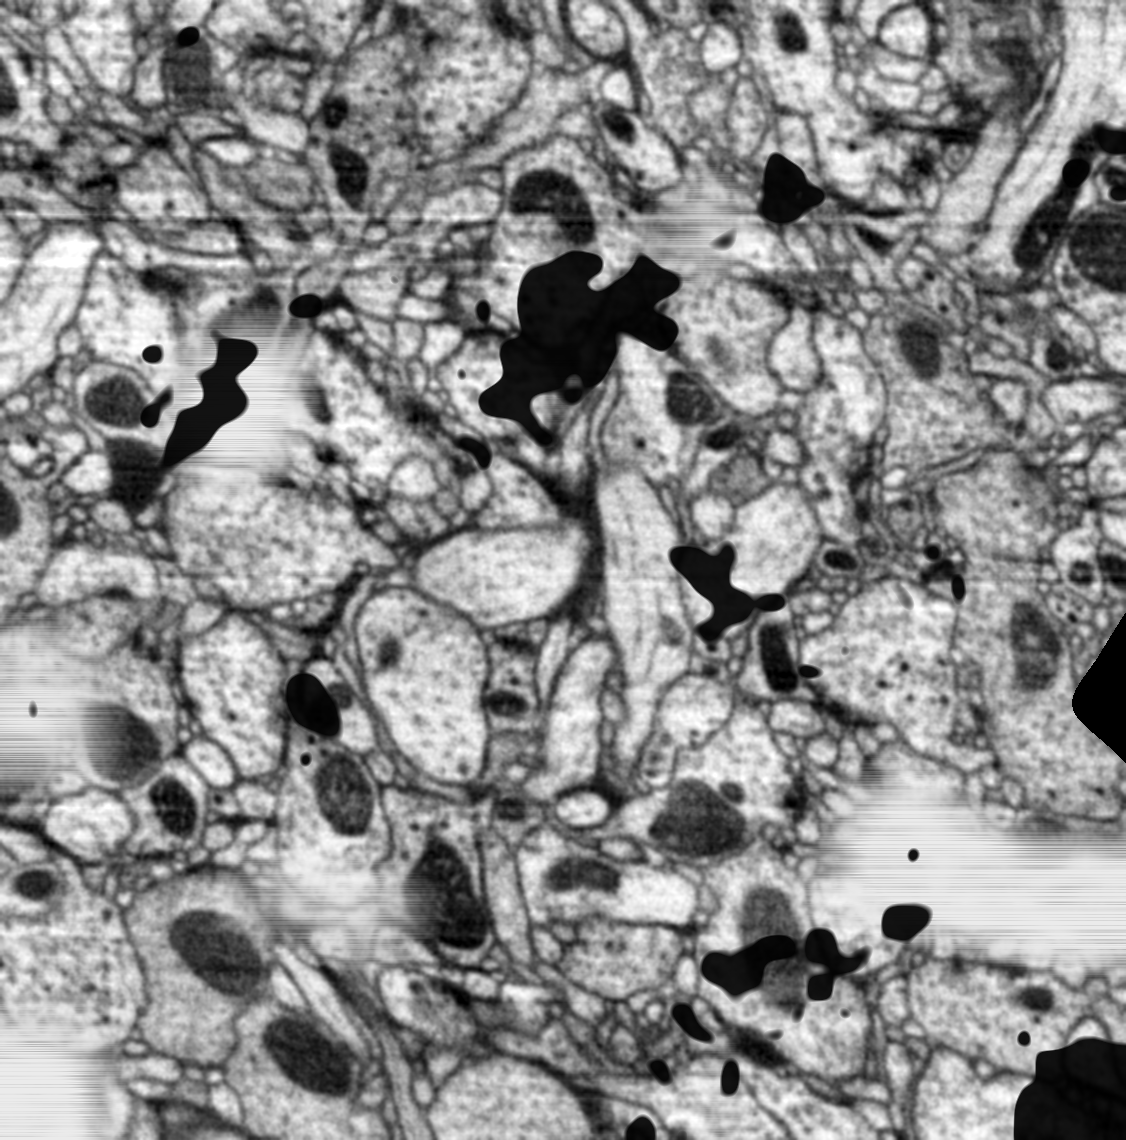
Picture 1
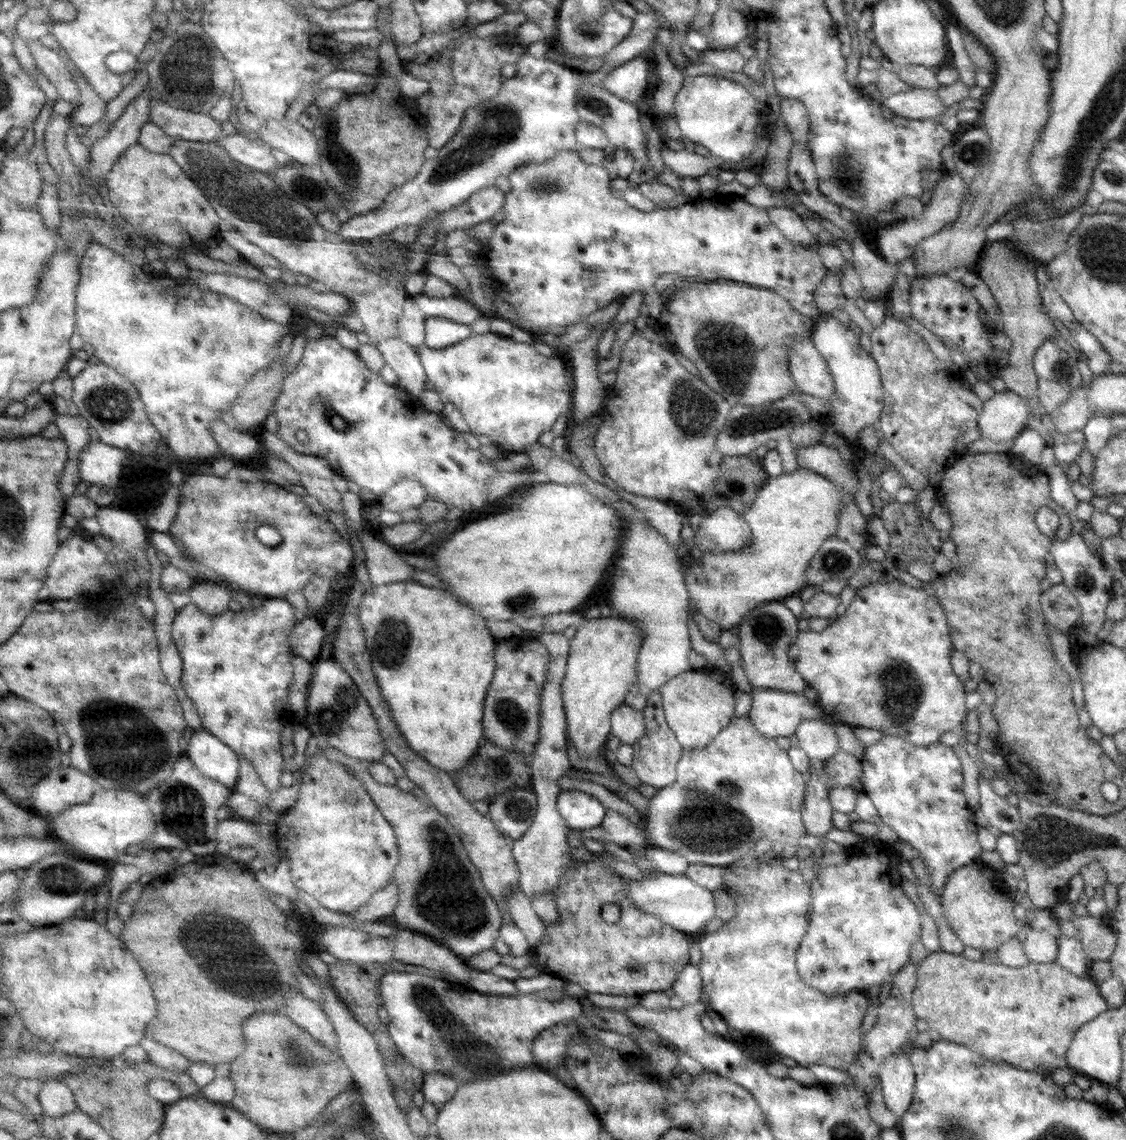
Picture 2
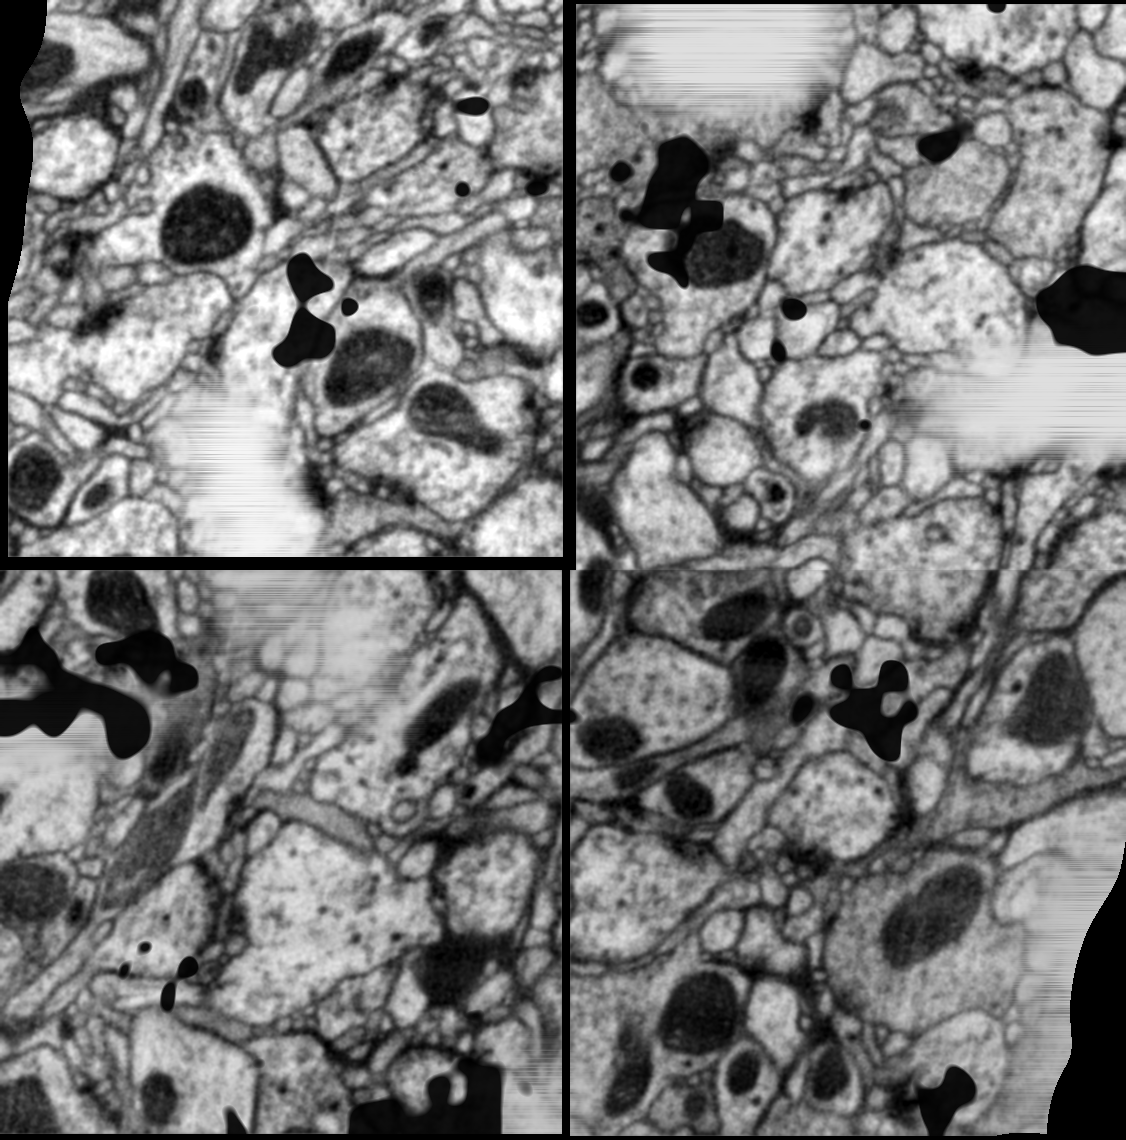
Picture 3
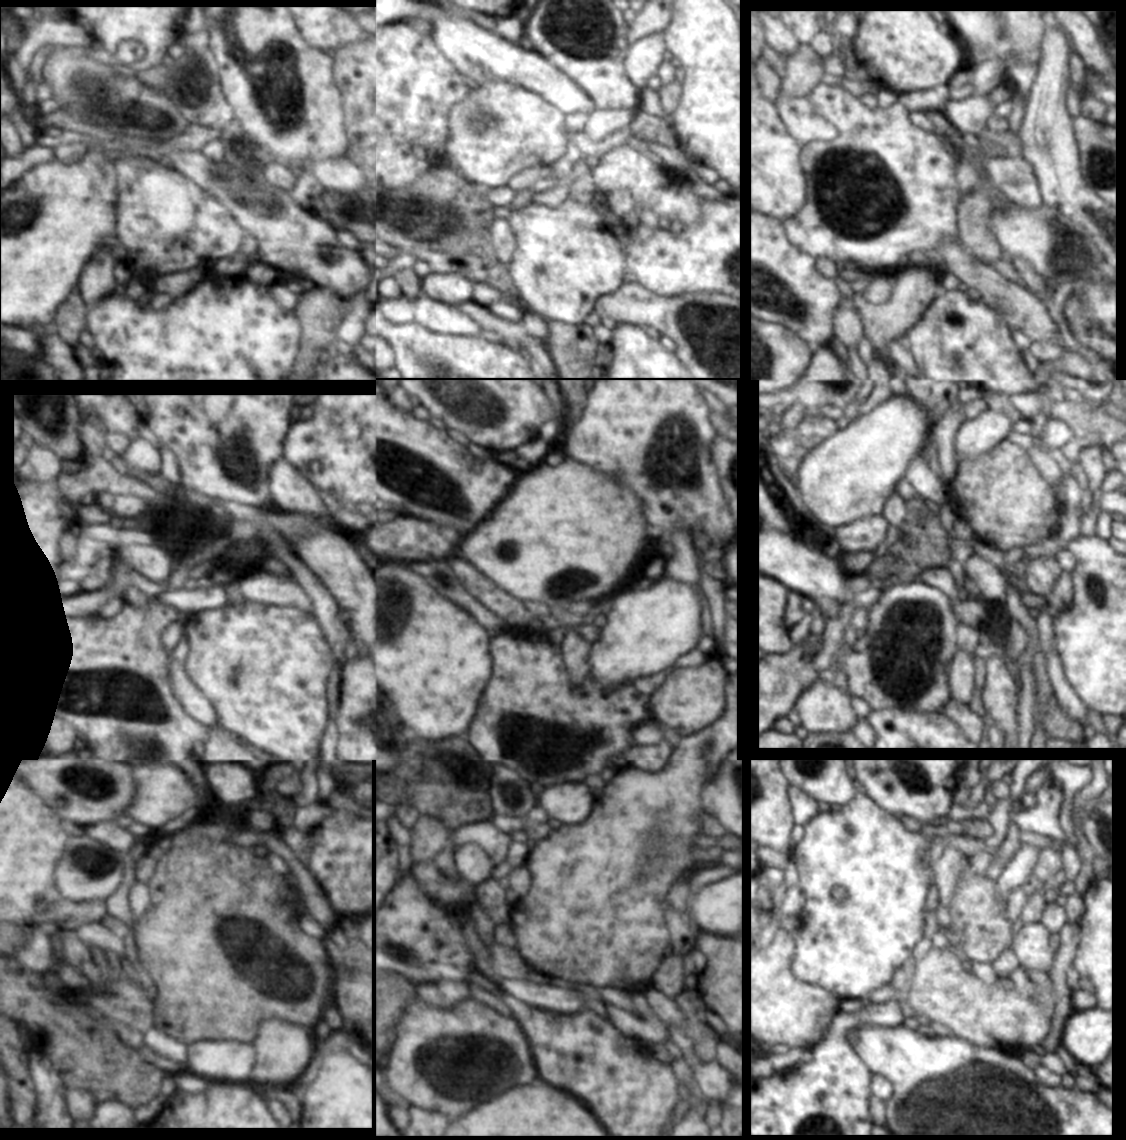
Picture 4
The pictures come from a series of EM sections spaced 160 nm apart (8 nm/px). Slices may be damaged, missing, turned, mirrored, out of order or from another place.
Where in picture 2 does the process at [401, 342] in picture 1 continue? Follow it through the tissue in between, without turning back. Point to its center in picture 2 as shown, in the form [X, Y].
[412, 325]

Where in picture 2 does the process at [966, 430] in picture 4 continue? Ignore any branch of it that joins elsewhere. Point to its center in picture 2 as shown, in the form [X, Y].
[1004, 417]

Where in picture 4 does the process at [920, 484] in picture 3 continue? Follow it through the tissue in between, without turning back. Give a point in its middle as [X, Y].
[720, 908]

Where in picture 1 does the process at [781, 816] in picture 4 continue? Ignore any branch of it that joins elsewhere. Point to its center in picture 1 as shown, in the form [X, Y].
[722, 795]

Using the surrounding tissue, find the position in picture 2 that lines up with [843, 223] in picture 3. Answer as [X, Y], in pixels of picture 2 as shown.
[937, 803]

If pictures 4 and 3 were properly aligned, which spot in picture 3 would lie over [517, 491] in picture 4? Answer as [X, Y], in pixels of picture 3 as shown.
[481, 587]

